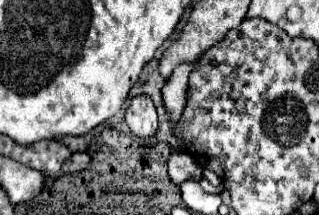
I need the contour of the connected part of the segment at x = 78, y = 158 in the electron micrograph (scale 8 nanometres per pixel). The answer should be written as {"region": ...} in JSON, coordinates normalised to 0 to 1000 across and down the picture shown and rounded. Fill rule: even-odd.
{"region":[[[232,707],[232,716],[219,726],[219,744],[207,744],[207,753],[194,763],[194,800],[232,809],[232,800],[263,791],[270,763],[276,763],[276,716],[263,716],[263,707]]]}

